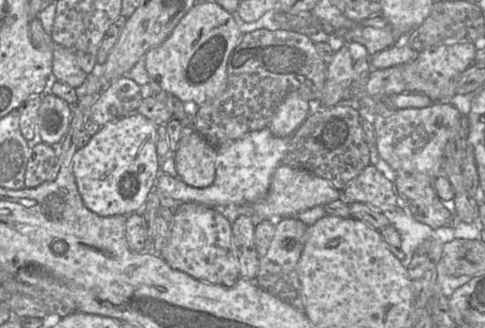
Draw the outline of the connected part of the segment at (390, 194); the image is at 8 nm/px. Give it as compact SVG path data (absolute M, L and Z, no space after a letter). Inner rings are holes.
M370 164L342 191L339 199L345 202L362 202L377 211L399 209L399 198L394 183L388 180L374 165Z

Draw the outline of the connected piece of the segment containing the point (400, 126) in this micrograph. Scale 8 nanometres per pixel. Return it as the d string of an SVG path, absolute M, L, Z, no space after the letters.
M449 103L397 109L387 117L374 112L367 114L371 118L373 115L379 156L395 171L421 173L436 178L442 173L442 157L447 142L456 134L462 137L462 115Z

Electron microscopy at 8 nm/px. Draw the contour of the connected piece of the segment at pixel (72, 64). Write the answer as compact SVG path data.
M53 42L52 76L56 81L78 88L87 78L76 56L66 48Z

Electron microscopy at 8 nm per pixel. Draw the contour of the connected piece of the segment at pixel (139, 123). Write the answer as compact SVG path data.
M137 112L108 122L73 157L73 173L85 206L100 216L130 215L146 203L160 174L157 124Z

